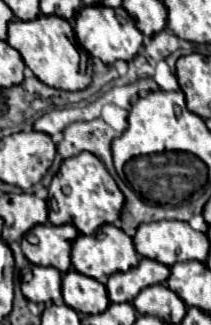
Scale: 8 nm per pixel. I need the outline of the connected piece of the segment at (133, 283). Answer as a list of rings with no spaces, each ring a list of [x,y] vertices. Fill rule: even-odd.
[[[140,259],[138,267],[126,273],[114,273],[106,283],[106,291],[112,303],[132,303],[144,287],[164,283],[168,275],[170,269],[162,263],[156,263],[152,259]]]

